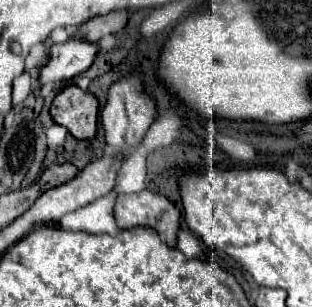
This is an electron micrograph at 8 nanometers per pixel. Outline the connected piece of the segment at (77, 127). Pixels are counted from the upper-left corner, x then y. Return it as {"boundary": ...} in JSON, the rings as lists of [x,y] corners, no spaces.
{"boundary":[[[72,84],[54,98],[50,116],[56,124],[68,128],[74,138],[94,138],[98,126],[98,100],[94,94]]]}

